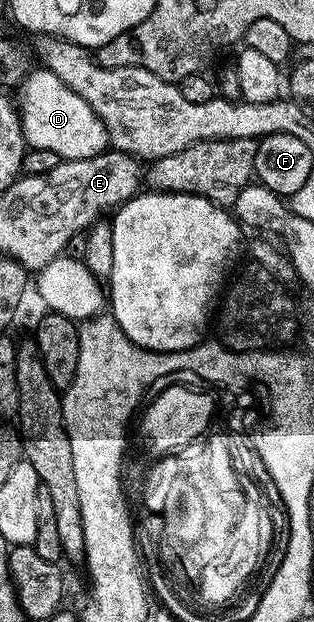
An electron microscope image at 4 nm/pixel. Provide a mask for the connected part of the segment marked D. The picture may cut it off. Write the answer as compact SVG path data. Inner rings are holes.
M46 67L31 71L20 85L22 100L20 111L26 142L30 148L52 150L63 161L83 160L100 156L107 151L110 135L106 133L104 122L94 113L92 106L76 94Z

